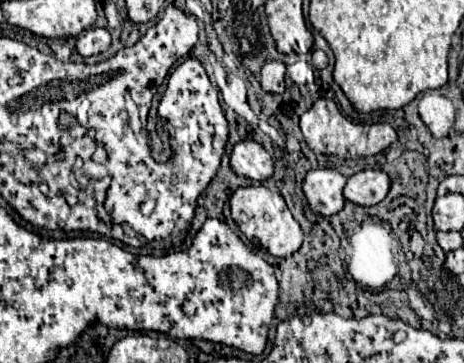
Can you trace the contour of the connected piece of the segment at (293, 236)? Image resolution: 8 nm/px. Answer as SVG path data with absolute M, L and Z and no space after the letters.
M263 185L239 187L231 195L231 217L247 239L259 237L261 245L275 257L291 257L303 243L303 231L299 223L293 219L291 211L285 205L285 199L279 191L269 191Z

